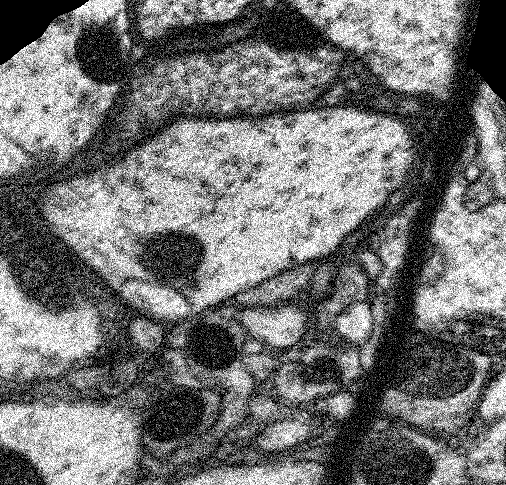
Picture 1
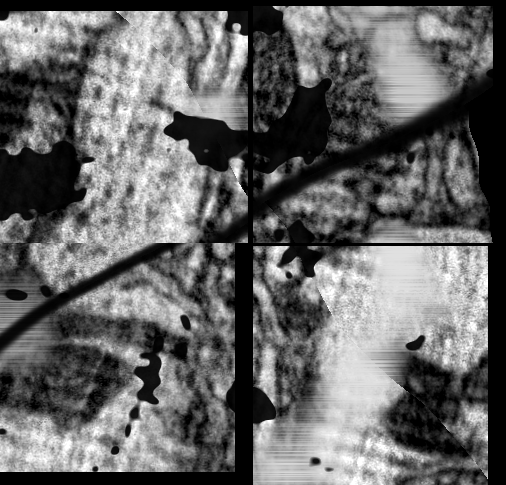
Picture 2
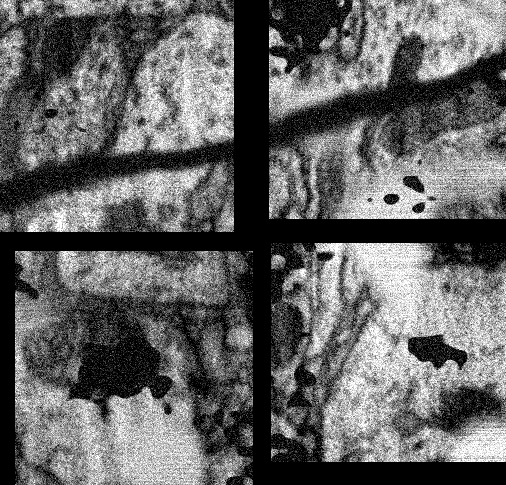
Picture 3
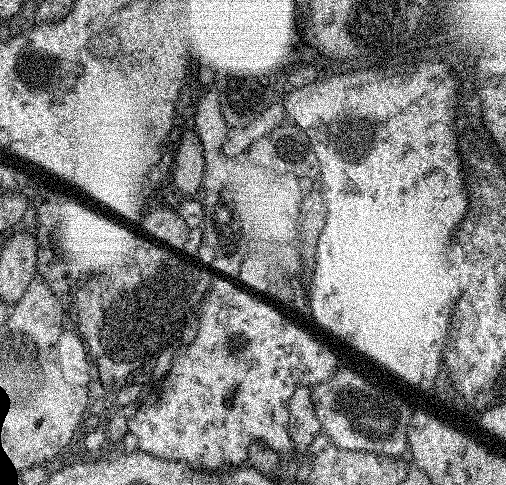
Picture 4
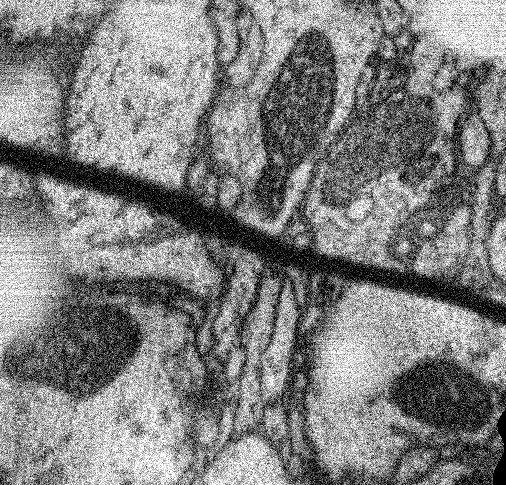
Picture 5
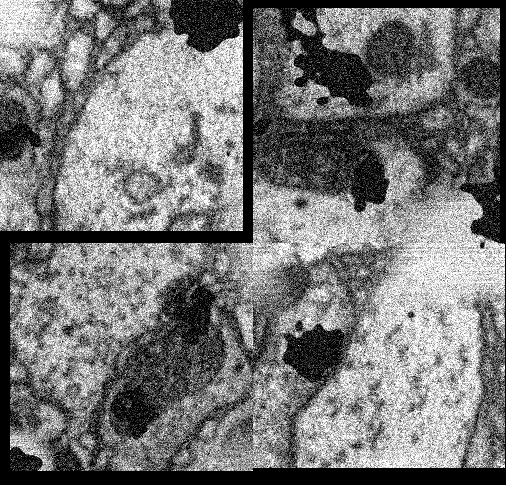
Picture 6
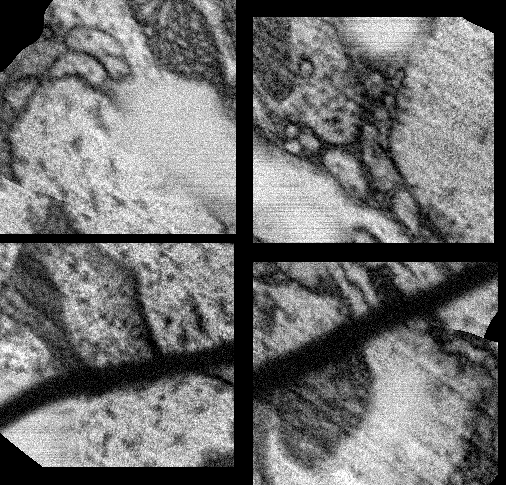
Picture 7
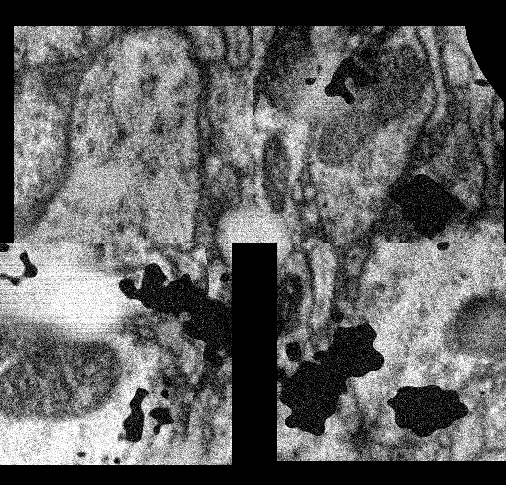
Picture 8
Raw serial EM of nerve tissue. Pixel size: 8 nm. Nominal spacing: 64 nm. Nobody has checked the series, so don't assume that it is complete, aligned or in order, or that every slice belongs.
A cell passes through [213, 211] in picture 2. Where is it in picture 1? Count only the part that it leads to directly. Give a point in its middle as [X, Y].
[370, 263]

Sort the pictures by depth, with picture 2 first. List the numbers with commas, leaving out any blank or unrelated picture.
2, 5, 7, 8, 3, 4, 6, 1

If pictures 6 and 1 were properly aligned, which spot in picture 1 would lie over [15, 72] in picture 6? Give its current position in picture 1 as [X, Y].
[232, 388]

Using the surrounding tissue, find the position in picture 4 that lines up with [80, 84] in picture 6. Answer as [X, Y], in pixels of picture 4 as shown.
[182, 134]

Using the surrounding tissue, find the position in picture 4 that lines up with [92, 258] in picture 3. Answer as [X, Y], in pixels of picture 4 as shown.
[414, 103]

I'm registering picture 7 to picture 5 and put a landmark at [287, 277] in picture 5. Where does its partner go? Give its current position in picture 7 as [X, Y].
[363, 214]

